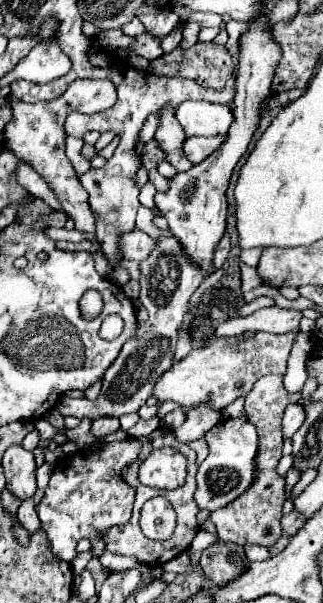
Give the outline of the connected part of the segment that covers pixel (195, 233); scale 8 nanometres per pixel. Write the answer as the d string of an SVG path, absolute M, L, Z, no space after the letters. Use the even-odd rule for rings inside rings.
M268 16L258 18L254 26L248 26L248 32L240 38L240 62L236 68L236 98L234 98L234 126L230 128L228 140L218 148L218 152L210 154L204 162L192 166L186 172L178 172L174 180L170 180L168 192L156 194L156 206L160 214L168 220L172 234L178 238L184 256L196 264L206 274L212 274L212 258L220 238L226 232L226 190L230 184L230 176L238 160L248 148L248 142L260 120L260 100L270 94L270 84L274 76L274 66L278 64L280 50L274 44Z

